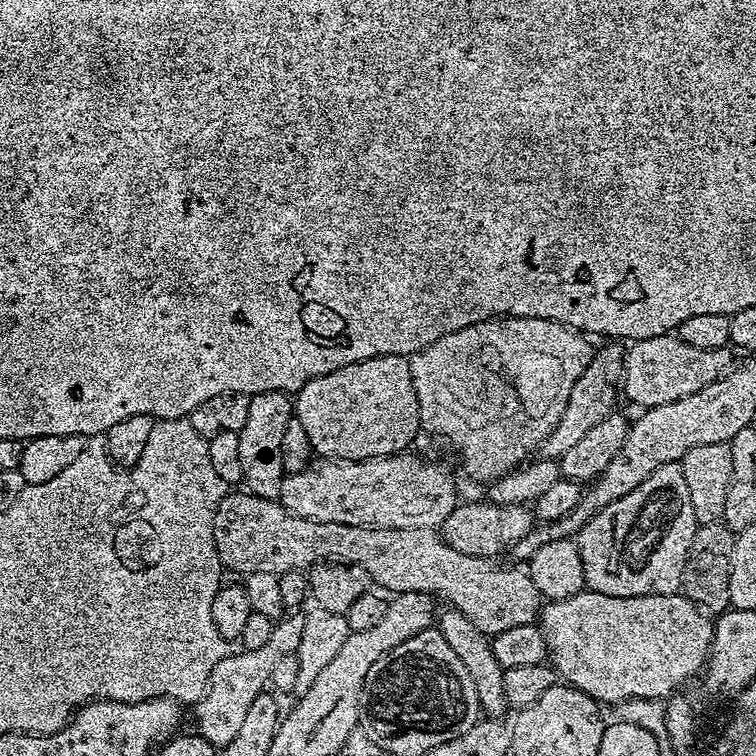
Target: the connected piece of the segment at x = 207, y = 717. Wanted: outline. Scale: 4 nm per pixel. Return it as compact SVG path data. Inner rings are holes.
M273 638L257 649L233 651L226 658L222 658L218 666L214 666L206 694L194 705L195 731L198 735L215 746L229 744L234 742L234 738L238 738L238 730L242 730L242 721L245 720L246 713L249 712L250 706L259 701L266 685L271 681L274 666L278 666L278 658L282 654L278 642Z

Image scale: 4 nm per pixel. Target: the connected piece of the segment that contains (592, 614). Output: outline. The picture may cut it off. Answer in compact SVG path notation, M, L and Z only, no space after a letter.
M585 590L565 600L551 601L543 609L542 628L547 635L551 655L554 658L556 655L556 668L565 676L561 677L601 705L620 706L627 700L663 701L679 693L680 687L707 665L714 633L713 621L707 618L705 609L699 608L683 594L618 598Z

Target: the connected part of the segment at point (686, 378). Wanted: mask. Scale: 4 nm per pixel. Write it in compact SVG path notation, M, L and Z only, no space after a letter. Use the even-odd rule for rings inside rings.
M676 334L637 340L627 349L624 358L623 395L640 404L641 409L678 402L678 398L698 394L698 390L728 375L734 364L730 353L728 348L702 350L690 346L690 342L682 342Z

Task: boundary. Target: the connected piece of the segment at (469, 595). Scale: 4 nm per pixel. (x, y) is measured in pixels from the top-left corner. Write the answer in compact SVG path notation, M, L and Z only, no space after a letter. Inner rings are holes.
M247 490L229 491L218 502L214 514L214 542L221 565L245 564L248 570L259 569L273 556L277 573L300 572L302 566L294 562L300 544L308 533L308 548L320 552L326 542L338 541L335 552L345 563L362 566L372 576L373 585L380 586L388 580L392 594L406 591L428 592L452 600L455 611L466 614L478 630L493 638L503 631L533 623L541 615L542 597L538 586L523 567L507 568L496 564L491 556L462 554L454 550L437 529L415 528L358 528L339 524L336 530L328 524L318 524L296 516L280 503L254 496Z

